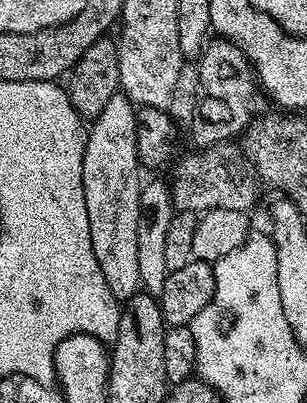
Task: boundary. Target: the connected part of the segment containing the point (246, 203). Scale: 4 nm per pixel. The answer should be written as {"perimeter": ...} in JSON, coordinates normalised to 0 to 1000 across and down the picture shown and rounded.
{"perimeter":[[[759,355],[707,357],[603,387],[557,444],[564,506],[573,521],[664,529],[687,519],[765,519],[814,526],[837,499],[840,447],[795,377]]]}

